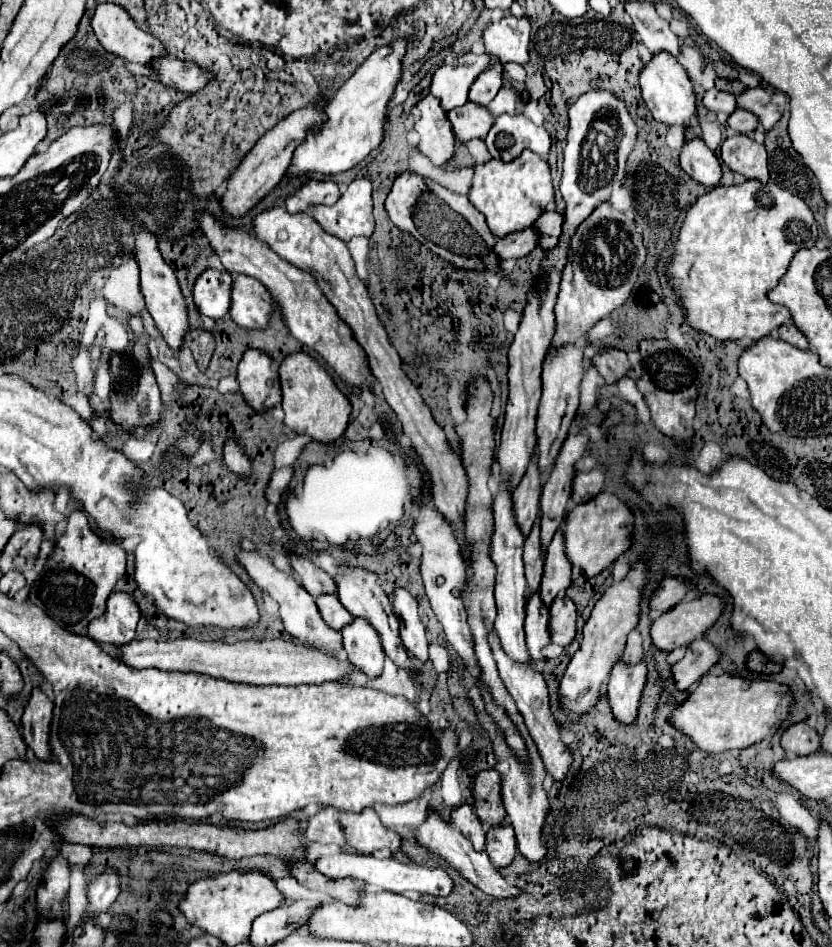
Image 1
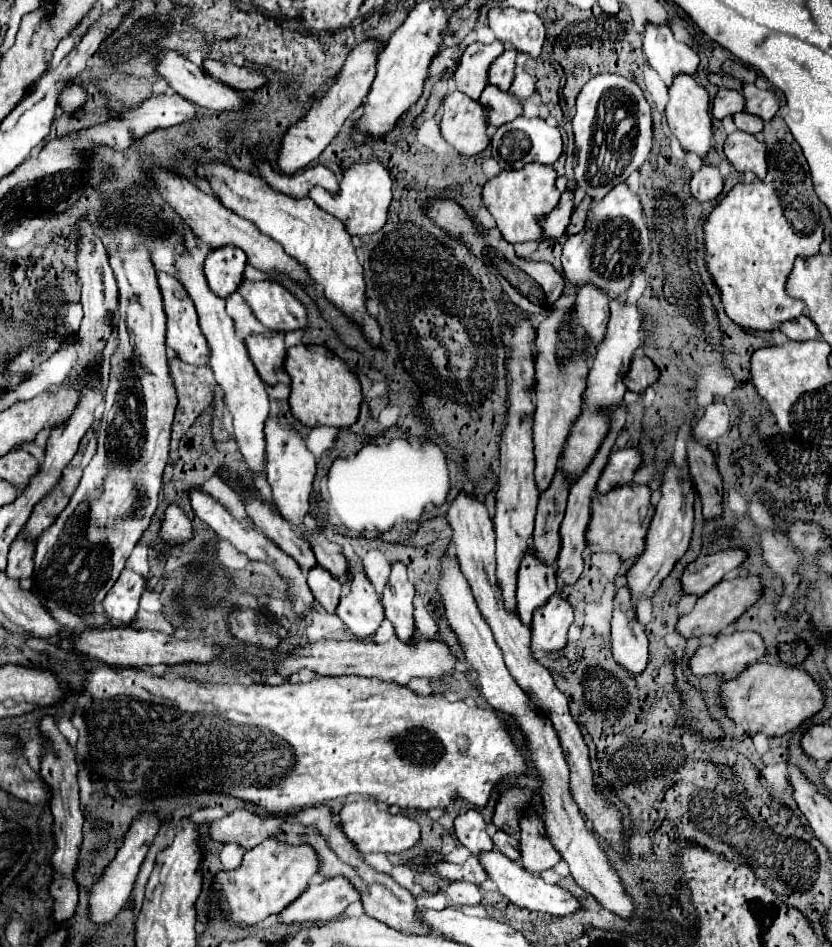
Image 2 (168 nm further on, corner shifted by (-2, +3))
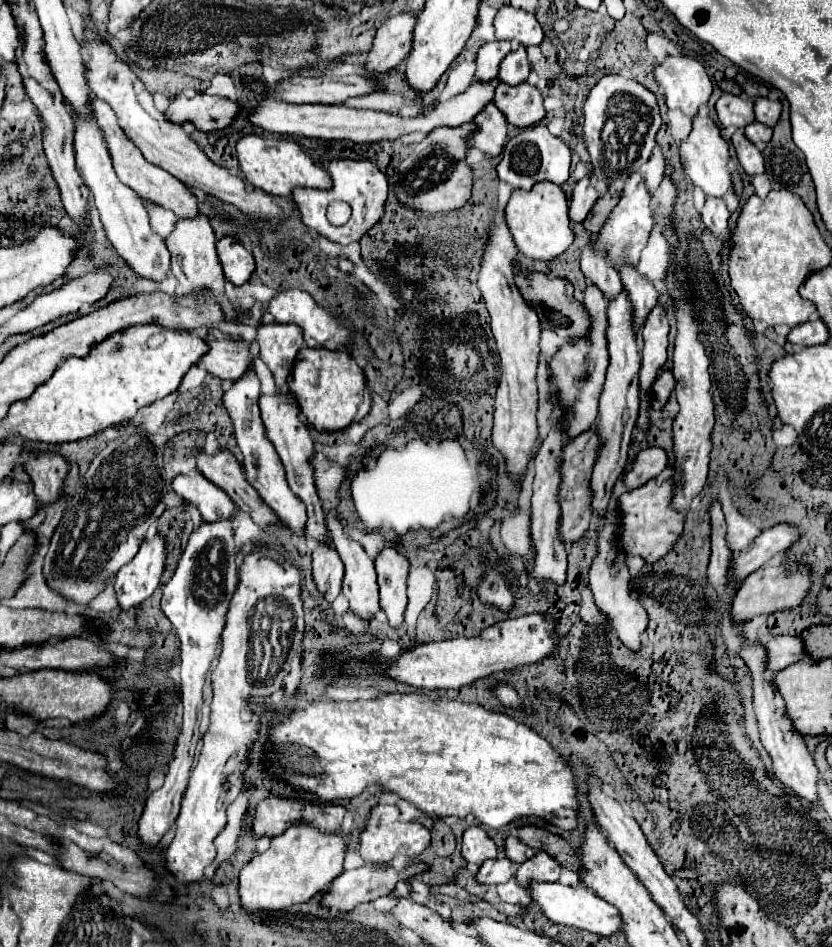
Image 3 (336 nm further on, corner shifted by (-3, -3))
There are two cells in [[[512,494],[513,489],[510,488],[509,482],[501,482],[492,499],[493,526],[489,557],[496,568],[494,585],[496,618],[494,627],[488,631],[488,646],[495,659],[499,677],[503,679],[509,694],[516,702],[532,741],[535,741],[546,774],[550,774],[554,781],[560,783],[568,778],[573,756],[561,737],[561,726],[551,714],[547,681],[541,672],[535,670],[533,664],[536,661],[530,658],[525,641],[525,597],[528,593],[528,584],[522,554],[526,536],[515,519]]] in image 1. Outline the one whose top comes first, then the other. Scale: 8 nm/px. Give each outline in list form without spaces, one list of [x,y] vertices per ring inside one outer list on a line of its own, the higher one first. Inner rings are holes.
[[[501,482],[494,499],[492,499],[492,536],[489,557],[495,568],[494,597],[496,607],[496,618],[494,621],[494,630],[499,635],[502,642],[503,651],[510,655],[516,662],[526,662],[529,659],[529,653],[525,641],[525,606],[526,593],[528,593],[528,584],[524,573],[524,561],[522,554],[526,536],[523,534],[514,514],[513,489],[509,482]]]
[[[489,628],[488,646],[491,648],[493,659],[495,659],[499,677],[503,679],[509,694],[511,694],[514,702],[516,702],[517,709],[521,716],[523,716],[525,726],[529,735],[531,735],[532,741],[535,741],[546,774],[553,776],[553,780],[556,782],[566,781],[573,764],[573,756],[571,755],[569,746],[565,744],[561,737],[561,726],[557,724],[557,720],[551,714],[547,681],[541,672],[535,670],[533,664],[536,661],[530,657],[526,662],[516,662],[515,659],[511,659],[510,655],[506,651],[503,651],[502,642],[500,642],[499,635],[494,628]]]

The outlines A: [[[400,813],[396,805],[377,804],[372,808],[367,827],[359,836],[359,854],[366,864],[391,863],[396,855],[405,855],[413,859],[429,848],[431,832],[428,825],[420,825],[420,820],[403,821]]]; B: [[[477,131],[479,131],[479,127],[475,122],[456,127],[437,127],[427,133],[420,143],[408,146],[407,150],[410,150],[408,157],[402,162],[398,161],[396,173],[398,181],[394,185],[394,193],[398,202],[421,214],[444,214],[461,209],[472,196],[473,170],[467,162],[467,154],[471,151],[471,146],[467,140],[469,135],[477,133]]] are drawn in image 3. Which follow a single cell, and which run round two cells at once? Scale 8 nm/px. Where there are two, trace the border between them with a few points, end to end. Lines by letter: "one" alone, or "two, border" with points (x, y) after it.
A: one
B: one

